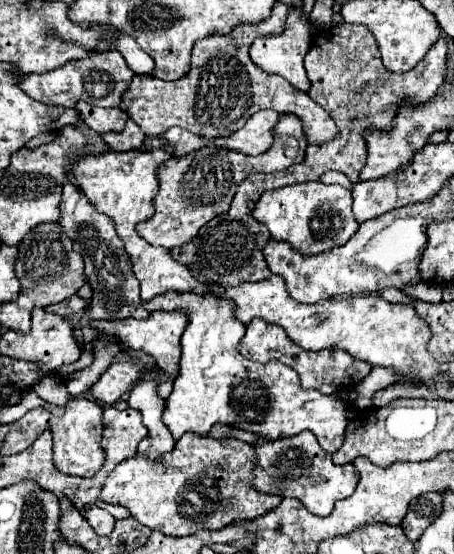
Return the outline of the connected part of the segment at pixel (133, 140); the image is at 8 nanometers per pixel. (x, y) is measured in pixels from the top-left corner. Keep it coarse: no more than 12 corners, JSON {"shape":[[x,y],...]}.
{"shape":[[128,120],[120,134],[100,138],[114,152],[138,150],[146,134]]}

